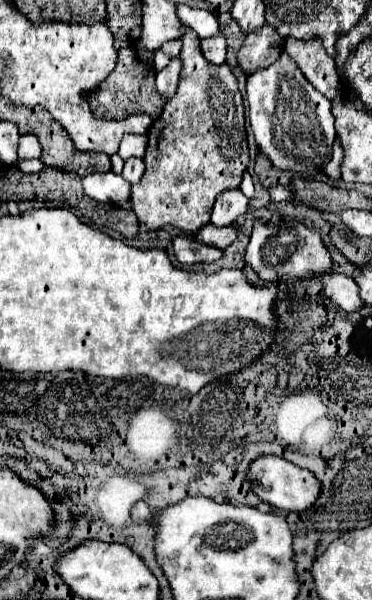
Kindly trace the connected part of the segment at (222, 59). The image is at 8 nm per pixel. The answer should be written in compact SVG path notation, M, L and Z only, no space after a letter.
M220 31L212 37L208 37L208 39L202 39L200 45L202 45L204 57L210 63L214 63L214 65L224 65L226 63L226 39Z

